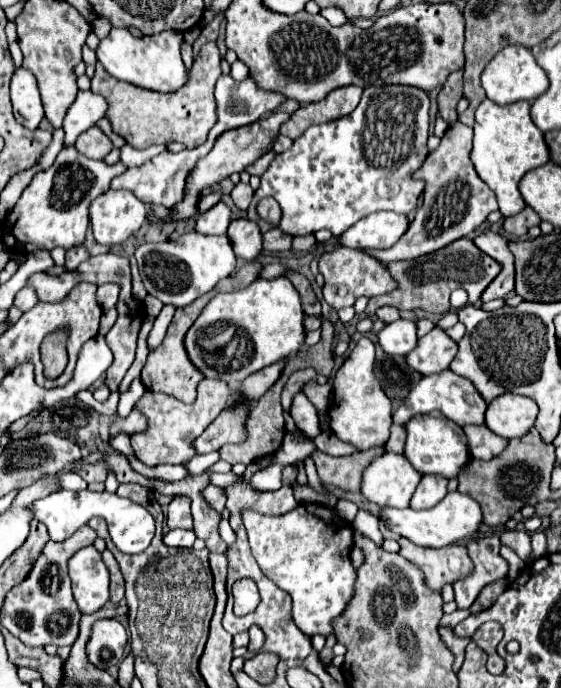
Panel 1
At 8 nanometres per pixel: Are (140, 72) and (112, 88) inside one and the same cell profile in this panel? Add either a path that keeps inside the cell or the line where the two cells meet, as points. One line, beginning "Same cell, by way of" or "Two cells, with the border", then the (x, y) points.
Two cells, with the border (98, 62), (102, 64), (102, 67), (112, 77), (157, 92), (176, 92), (188, 80)

